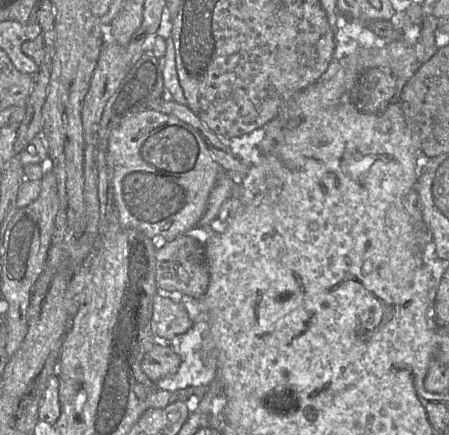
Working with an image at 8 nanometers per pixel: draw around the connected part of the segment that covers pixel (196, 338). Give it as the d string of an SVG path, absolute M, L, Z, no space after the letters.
M186 303L190 318L194 322L192 327L184 334L177 335L167 343L179 355L181 363L176 373L159 379L158 388L174 393L187 387L209 386L218 372L218 350L210 332L208 314L200 312L192 303Z

